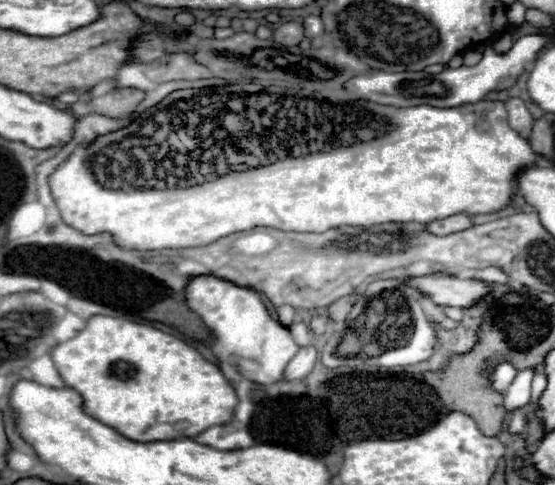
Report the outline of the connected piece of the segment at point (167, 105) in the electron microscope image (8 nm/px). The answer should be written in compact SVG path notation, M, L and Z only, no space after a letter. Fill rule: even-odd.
M232 83L232 85L222 85L222 87L210 87L210 89L180 89L180 91L174 91L174 93L170 93L170 95L168 95L168 97L164 97L164 99L162 99L162 101L160 101L160 103L158 103L158 105L154 105L154 107L150 107L150 109L146 109L146 111L144 111L144 113L140 113L140 115L138 115L138 117L136 117L136 119L134 119L134 121L132 121L132 123L130 123L130 125L126 125L126 127L122 127L122 129L118 129L118 131L110 131L110 133L106 133L106 135L100 135L100 137L96 137L96 139L94 139L94 141L92 141L92 143L88 143L88 145L78 145L78 147L76 147L76 149L74 149L74 151L72 151L72 153L70 153L70 157L68 157L68 159L66 159L66 161L64 161L64 163L62 163L62 165L58 165L58 167L56 167L56 169L54 169L54 173L52 173L52 175L50 175L50 177L48 177L48 185L50 185L50 195L52 195L52 199L54 199L54 201L56 201L56 207L58 207L58 211L60 211L60 217L62 217L62 221L64 221L64 223L66 223L66 225L70 225L70 227L72 227L72 229L76 229L76 231L80 231L80 233L84 233L84 235L98 235L98 233L110 233L110 235L112 235L112 241L114 241L114 245L118 245L118 247L120 247L120 249L140 249L140 251L146 251L146 249L180 249L180 247L198 247L198 245L210 245L210 243L214 243L214 241L218 241L218 239L222 239L222 237L226 237L226 235L232 235L232 233L238 233L238 231L250 231L250 229L254 229L254 227L272 227L272 229L282 229L282 231L328 231L328 229L334 229L334 227L346 227L346 225L352 225L352 227L372 227L372 225L380 225L380 223L390 223L390 221L394 221L394 223L408 223L408 221L418 221L418 223L430 223L430 221L436 221L436 219L442 219L442 217L450 217L450 215L458 215L458 213L468 213L468 215L478 215L478 213L492 213L492 211L500 211L500 209L502 209L502 207L506 207L506 205L508 205L508 203L510 203L510 197L512 197L512 189L514 189L514 187L516 187L516 181L514 181L514 177L516 177L516 173L518 173L518 171L520 171L520 169L522 169L522 167L528 167L528 165L532 165L532 163L534 163L534 161L536 161L536 159L538 159L538 155L536 155L536 153L534 153L534 151L532 151L532 149L530 149L530 145L528 145L528 141L526 141L526 139L522 139L522 137L520 137L520 135L518 135L518 133L514 133L514 129L510 129L510 125L508 125L508 121L506 121L506 107L504 107L504 103L502 103L502 101L488 101L488 99L484 99L484 101L478 101L478 103L474 103L474 105L460 105L460 107L454 107L454 109L434 109L434 107L432 107L432 105L418 105L418 107L410 107L410 109L398 109L398 107L386 107L386 105L374 105L374 103L368 103L368 101L362 101L362 99L352 99L352 97L338 97L338 93L330 93L330 95L324 95L324 93L314 93L314 95L310 95L310 97L296 97L296 95L288 95L288 91L286 91L286 89L278 89L278 87L262 87L262 85L258 85L258 83ZM188 125L190 125L190 127L194 127L194 131L192 131L192 133L194 133L194 137L192 137L192 141L190 141L190 143L188 143L188 145L186 145L186 141L184 141L184 139L182 139L182 137L176 137L176 135L178 135L178 129L182 129L182 127L188 127ZM196 127L212 127L212 129L210 129L210 133L208 133L208 135L200 135L200 133L196 133Z

